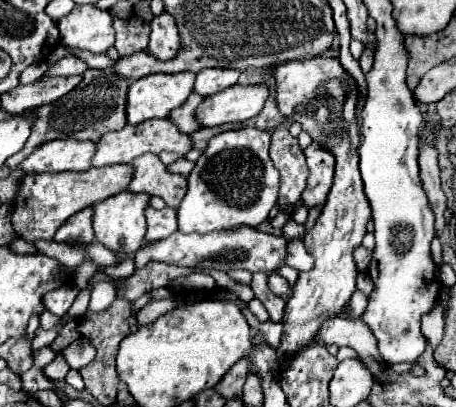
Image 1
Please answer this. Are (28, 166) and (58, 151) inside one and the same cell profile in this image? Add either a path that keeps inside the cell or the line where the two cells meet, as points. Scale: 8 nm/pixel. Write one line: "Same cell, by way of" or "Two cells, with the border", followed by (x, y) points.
Same cell, by way of (43, 153)

